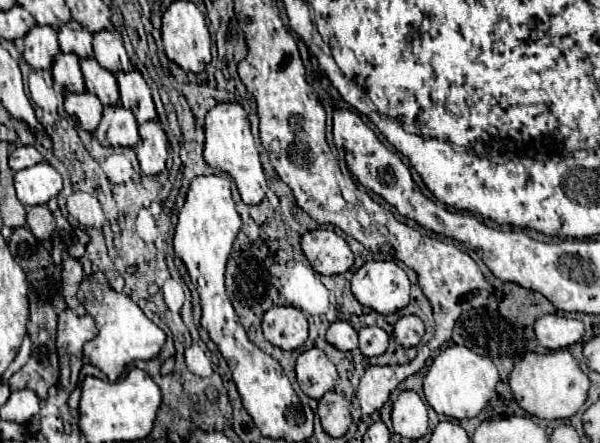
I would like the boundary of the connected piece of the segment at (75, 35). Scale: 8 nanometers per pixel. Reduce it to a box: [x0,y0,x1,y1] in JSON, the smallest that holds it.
[58,20,92,58]

